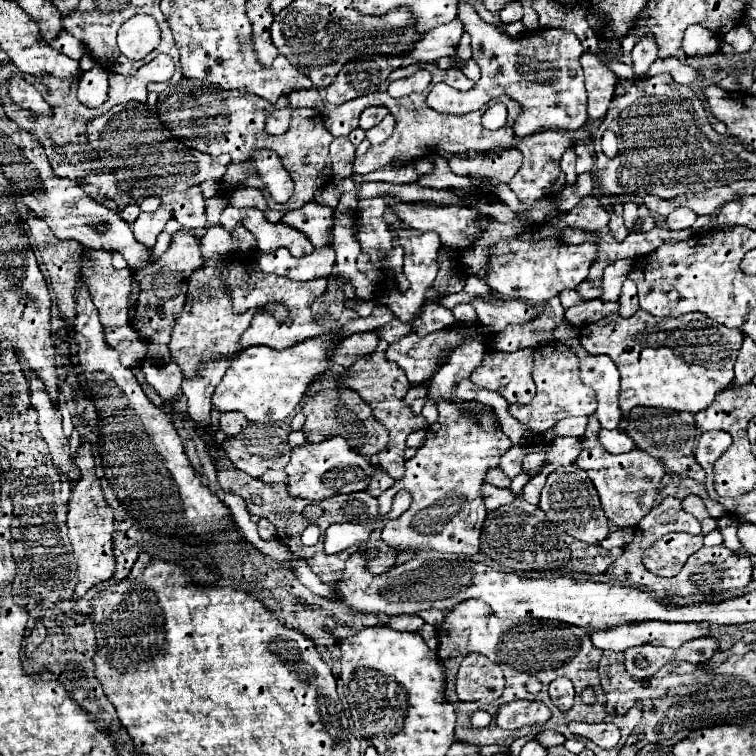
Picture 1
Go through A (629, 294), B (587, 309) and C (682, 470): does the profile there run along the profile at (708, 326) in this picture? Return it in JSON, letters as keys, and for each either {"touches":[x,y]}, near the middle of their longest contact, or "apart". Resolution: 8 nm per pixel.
{"A":{"touches":[626,316]},"B":{"touches":[597,320]},"C":{"touches":[657,408]}}

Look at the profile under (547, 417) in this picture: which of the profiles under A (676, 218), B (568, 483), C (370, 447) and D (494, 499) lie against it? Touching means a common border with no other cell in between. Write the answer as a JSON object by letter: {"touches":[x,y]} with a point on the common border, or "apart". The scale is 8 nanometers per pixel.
{"A":"apart","B":"apart","C":"apart","D":"apart"}

